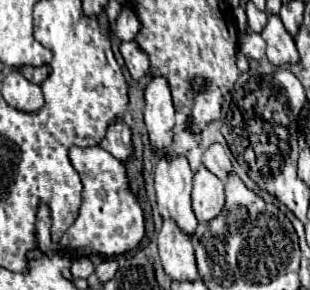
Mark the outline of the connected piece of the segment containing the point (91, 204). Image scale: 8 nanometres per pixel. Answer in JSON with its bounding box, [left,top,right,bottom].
[36,147,146,259]

